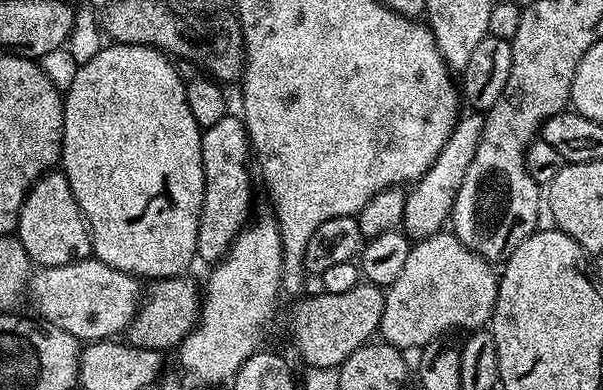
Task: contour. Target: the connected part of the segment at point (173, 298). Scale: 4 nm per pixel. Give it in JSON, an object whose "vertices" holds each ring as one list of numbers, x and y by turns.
{"vertices":[[187,275,178,277,165,277,154,282,155,285,151,290,146,290,145,296,140,300,139,310,135,312,135,318,131,321,129,328,126,330,125,337,130,344,146,349,158,349,160,351,174,350,188,335,192,329,199,324,199,310,201,308,201,289,195,286,187,278]]}

